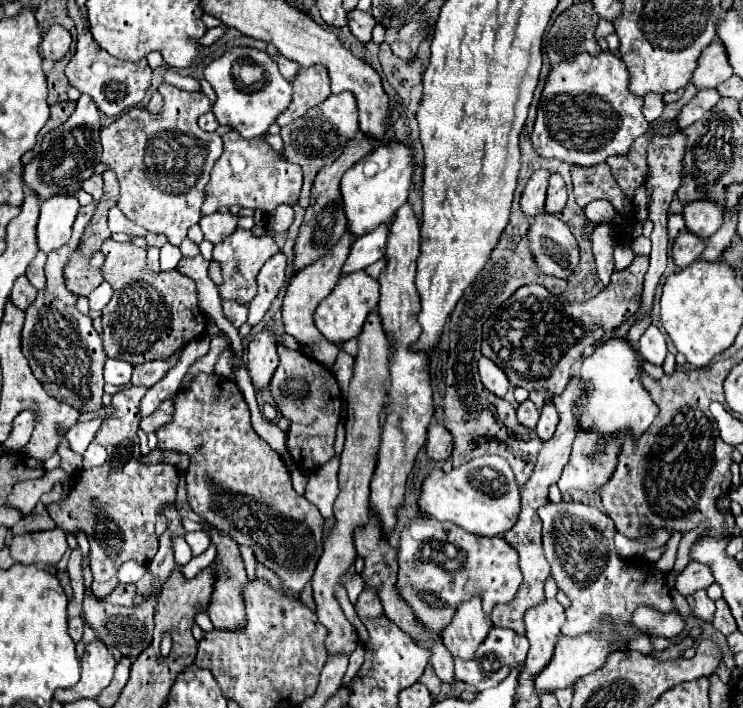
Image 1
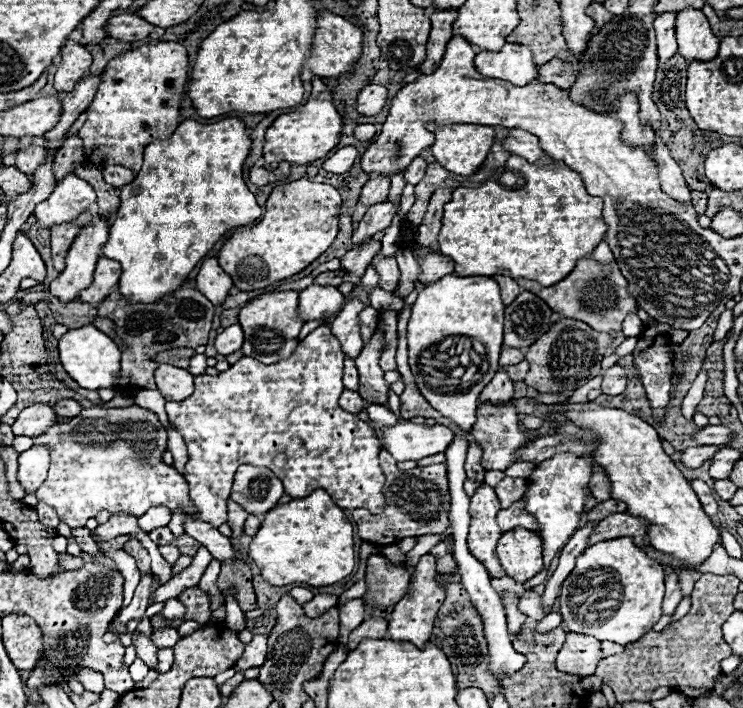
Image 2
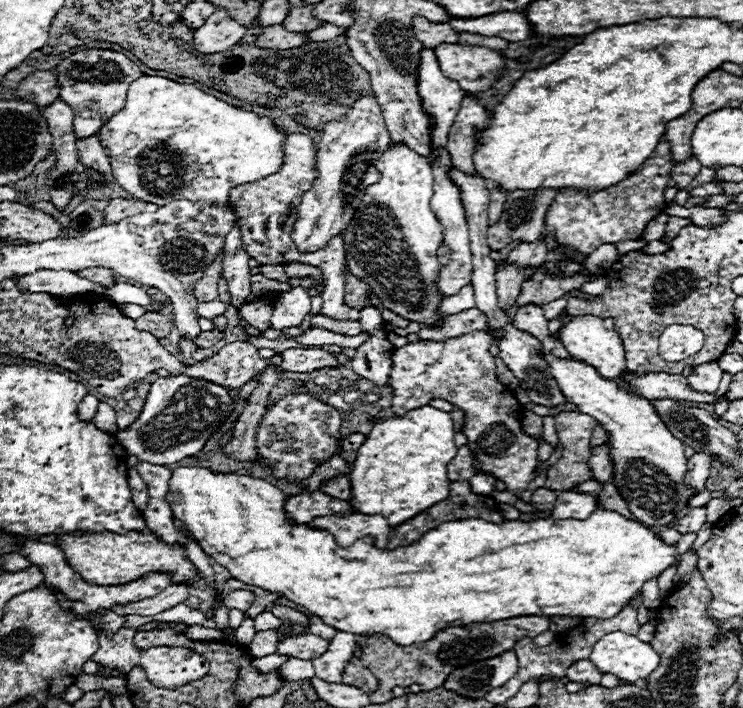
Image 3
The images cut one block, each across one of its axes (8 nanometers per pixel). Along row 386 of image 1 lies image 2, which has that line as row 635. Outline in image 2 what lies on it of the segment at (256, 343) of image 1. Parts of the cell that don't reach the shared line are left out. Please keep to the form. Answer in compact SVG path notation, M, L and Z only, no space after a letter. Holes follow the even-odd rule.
M256 634L254 638L252 638L252 642L250 644L246 644L246 650L244 650L244 654L242 654L242 658L234 664L234 670L238 672L238 670L248 670L248 668L258 668L258 666L262 666L262 662L266 660L266 640L268 640L268 636L264 636L264 634Z

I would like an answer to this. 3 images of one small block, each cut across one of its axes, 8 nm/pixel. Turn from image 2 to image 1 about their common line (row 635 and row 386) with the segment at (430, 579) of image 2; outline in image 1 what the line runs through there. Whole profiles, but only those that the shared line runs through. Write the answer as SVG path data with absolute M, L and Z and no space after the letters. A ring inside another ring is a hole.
M404 204L398 212L396 218L390 224L390 236L388 236L388 248L386 248L386 258L388 264L384 266L378 282L380 282L380 302L378 302L378 314L382 314L382 326L388 336L390 344L390 388L388 388L388 402L386 402L386 422L382 428L382 444L378 452L378 464L372 476L370 484L370 506L376 510L376 514L382 520L382 530L388 534L394 524L396 524L396 508L402 504L404 498L404 486L406 478L414 466L414 458L418 450L424 446L428 438L428 426L434 416L434 402L432 402L432 386L430 386L430 358L426 352L412 350L412 344L420 338L420 326L416 324L416 316L420 312L420 296L414 286L414 276L416 276L416 260L420 256L420 228L418 220L414 216L414 210L410 204Z

